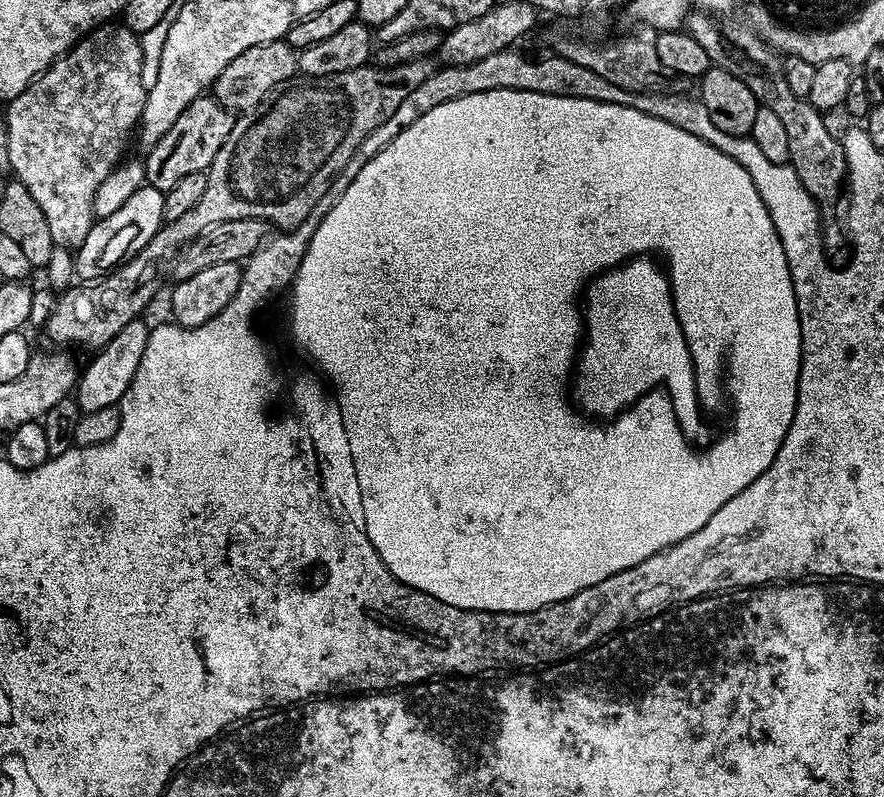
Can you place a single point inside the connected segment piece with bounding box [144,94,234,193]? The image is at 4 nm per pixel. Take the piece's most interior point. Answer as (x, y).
(190, 146)

